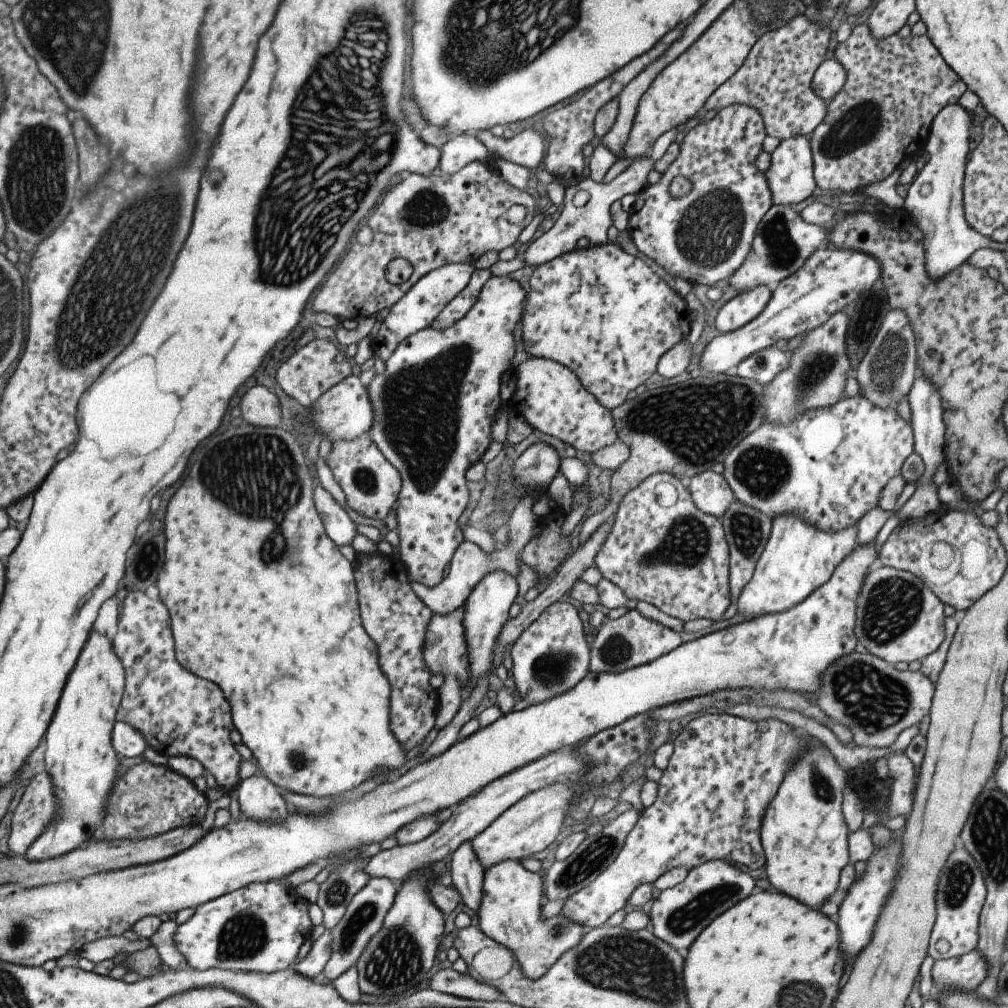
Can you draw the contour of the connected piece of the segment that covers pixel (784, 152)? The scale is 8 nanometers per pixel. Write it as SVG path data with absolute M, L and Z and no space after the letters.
M791 137L779 141L776 148L770 153L769 166L763 176L771 195L772 205L789 207L799 202L803 204L807 200L810 201L816 184L812 175L812 154L808 137Z

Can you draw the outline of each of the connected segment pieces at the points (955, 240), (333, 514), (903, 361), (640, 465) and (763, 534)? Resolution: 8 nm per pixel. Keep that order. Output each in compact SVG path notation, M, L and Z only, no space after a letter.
M958 103L947 105L941 108L933 117L930 124L930 131L924 144L924 152L927 153L927 161L921 170L915 174L907 188L907 195L904 198L903 207L911 215L912 221L920 228L922 233L922 247L924 250L925 272L932 281L938 281L952 268L959 266L966 261L972 252L977 248L996 248L997 243L990 237L981 236L974 231L965 220L962 203L962 186L964 181L964 166L967 160L967 130L974 119L968 112L961 108Z
M315 484L315 488L312 488L312 501L323 523L326 535L337 546L350 545L351 538L358 533L345 510L333 501L327 490L319 484Z
M897 309L887 311L864 357L854 368L858 384L857 396L865 397L875 407L895 408L899 400L908 395L917 372L915 347L912 329L905 313Z
M725 373L707 374L707 378L695 378L689 382L681 382L675 386L665 384L657 390L644 390L633 399L625 399L617 408L610 410L615 427L617 440L628 449L629 456L625 462L616 468L610 476L608 502L604 509L588 517L580 528L577 537L582 544L605 521L612 518L617 512L621 499L627 492L634 489L642 480L655 473L667 473L681 481L689 480L693 475L702 473L713 464L721 464L731 449L762 424L764 417L760 400L763 386L753 379L730 376Z
M733 500L727 507L727 510L721 515L720 520L729 553L728 589L730 603L722 617L722 619L728 619L738 612L736 607L738 596L741 589L749 582L758 558L764 549L764 544L770 531L771 518L759 510L741 504L738 500Z

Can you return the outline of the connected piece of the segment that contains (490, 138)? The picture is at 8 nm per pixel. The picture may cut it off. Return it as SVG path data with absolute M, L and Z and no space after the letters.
M527 129L509 139L493 136L489 130L479 130L474 134L488 150L490 162L505 160L511 164L519 164L525 168L541 167L546 139L542 134L536 134Z

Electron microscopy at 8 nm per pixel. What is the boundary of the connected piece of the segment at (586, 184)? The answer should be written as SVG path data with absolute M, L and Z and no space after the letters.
M644 157L632 161L622 172L617 174L606 184L594 183L589 177L579 178L578 182L565 188L563 193L561 213L549 230L530 242L523 252L522 263L525 266L534 266L550 261L561 253L569 252L579 238L587 238L589 245L606 245L609 241L605 231L611 226L609 206L615 200L625 195L636 195L648 186L647 174L653 169L654 161Z

